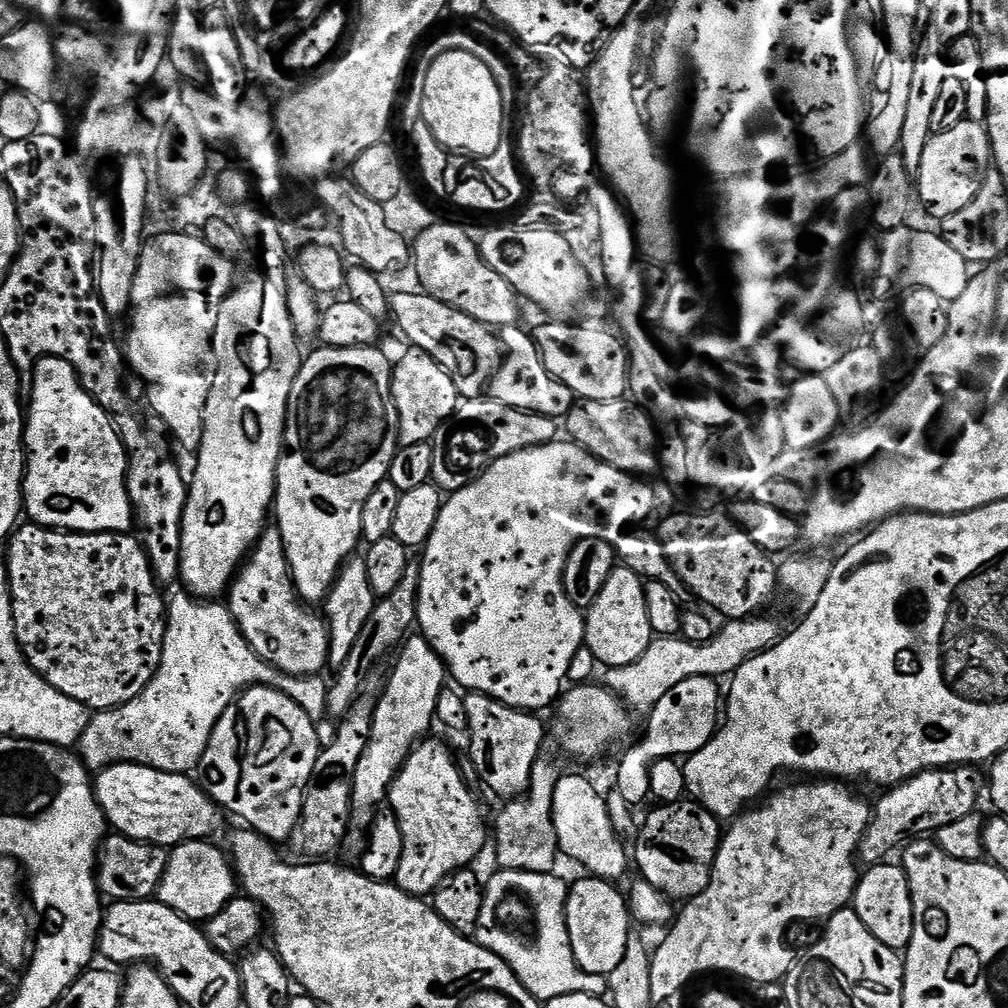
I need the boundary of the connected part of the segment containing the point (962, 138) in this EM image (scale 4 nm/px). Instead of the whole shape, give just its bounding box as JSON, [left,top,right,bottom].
[918,120,993,218]

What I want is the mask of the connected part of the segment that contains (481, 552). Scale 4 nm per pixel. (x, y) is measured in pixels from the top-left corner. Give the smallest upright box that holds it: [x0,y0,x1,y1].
[416,438,656,713]

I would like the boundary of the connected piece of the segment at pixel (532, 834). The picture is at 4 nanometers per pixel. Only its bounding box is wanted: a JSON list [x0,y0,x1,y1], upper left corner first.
[494,754,564,873]

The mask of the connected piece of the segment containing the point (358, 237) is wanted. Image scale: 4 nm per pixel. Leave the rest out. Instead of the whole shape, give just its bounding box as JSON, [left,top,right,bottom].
[316,174,410,273]

